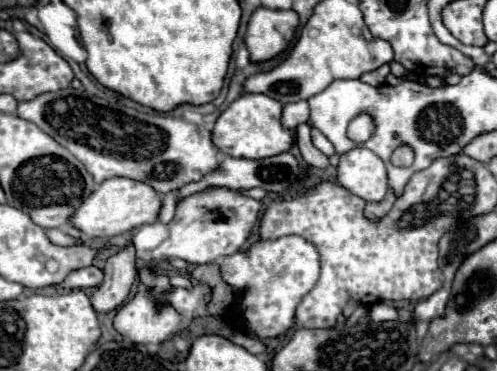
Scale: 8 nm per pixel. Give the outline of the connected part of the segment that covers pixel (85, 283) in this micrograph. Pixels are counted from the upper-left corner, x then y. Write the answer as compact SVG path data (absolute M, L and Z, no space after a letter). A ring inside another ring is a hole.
M88 266L88 268L72 272L58 288L66 288L66 290L90 288L90 286L98 286L102 280L104 280L104 272L100 268L96 268L96 266Z

